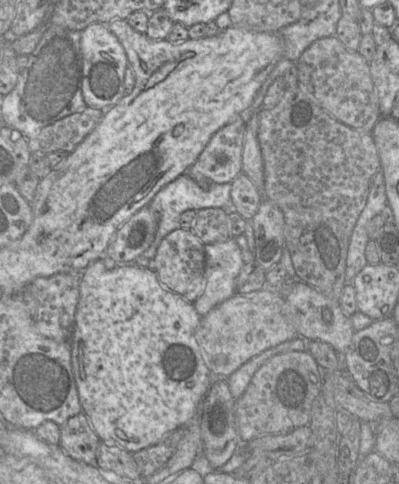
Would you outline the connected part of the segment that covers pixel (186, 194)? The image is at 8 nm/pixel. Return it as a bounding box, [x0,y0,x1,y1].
[142,173,231,260]

